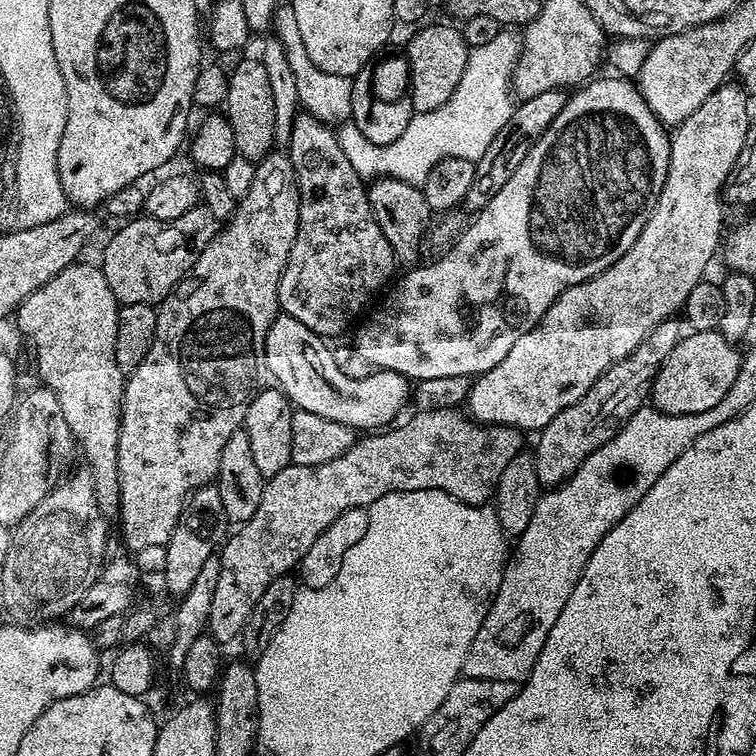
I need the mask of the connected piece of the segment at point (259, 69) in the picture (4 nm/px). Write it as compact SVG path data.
M244 58L232 72L228 73L228 93L222 105L228 111L227 127L234 130L236 151L247 161L259 162L273 151L276 144L274 134L274 94L270 94L270 74L258 58Z

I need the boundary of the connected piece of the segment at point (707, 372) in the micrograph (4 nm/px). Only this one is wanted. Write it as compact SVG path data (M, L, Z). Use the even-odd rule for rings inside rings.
M689 331L681 335L674 350L666 354L654 378L650 393L651 407L668 416L677 416L702 414L702 410L710 410L710 406L718 406L718 402L726 398L730 386L734 386L734 378L738 378L741 359L741 349L724 338L719 331Z

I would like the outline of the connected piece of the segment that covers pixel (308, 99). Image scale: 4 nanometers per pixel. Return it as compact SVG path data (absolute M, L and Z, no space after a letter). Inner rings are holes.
M280 6L272 15L272 28L275 39L286 46L286 58L294 74L294 83L298 86L300 108L309 112L329 126L339 126L352 119L352 82L353 77L342 74L326 74L326 70L318 70L314 62L310 62L310 54L306 54L306 45L302 42L302 33L298 31L298 22L294 18L294 10L290 6Z

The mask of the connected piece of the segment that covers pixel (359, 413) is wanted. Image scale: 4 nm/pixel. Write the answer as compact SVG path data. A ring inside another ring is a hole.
M278 314L266 334L264 347L269 377L297 409L318 414L322 419L341 422L362 432L391 425L409 403L411 383L396 371L384 369L373 371L369 378L349 378L324 344L325 337L316 335L295 318Z

